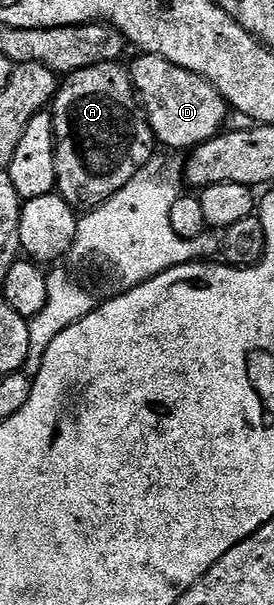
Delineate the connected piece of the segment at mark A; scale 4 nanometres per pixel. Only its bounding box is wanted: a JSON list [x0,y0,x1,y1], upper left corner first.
[52,61,156,212]

